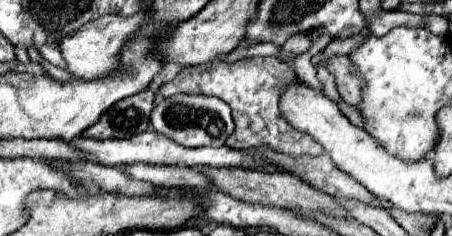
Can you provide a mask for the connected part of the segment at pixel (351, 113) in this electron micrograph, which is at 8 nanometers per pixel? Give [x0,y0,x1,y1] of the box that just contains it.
[340,103,365,129]

